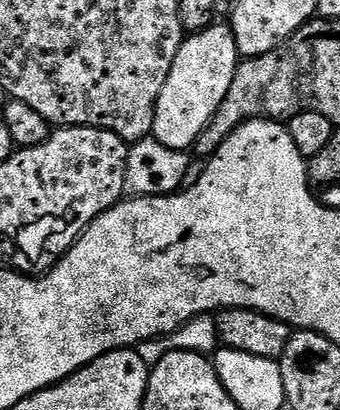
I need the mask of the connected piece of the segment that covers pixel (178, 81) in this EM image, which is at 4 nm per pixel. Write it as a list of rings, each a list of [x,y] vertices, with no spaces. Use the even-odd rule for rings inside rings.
[[[213,24],[197,34],[188,34],[180,43],[178,56],[174,56],[162,96],[158,96],[151,133],[166,148],[187,151],[195,147],[198,136],[210,124],[214,112],[218,112],[218,104],[230,92],[230,80],[234,80],[238,65],[236,41],[231,29],[220,25]]]

